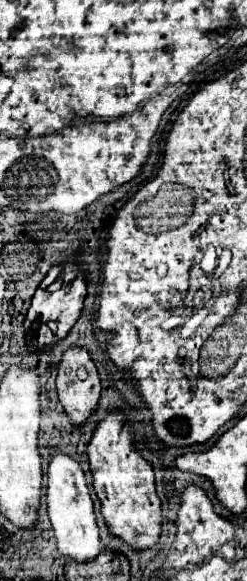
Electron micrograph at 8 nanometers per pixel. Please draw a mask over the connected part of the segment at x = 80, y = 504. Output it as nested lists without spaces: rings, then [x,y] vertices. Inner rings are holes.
[[[64,453],[50,457],[46,503],[48,503],[48,515],[52,521],[58,553],[76,563],[94,561],[102,553],[98,525],[96,525],[96,517],[94,517],[94,505],[92,505],[90,491],[86,485],[84,471],[80,469],[80,463],[76,463],[72,457],[68,457]]]

